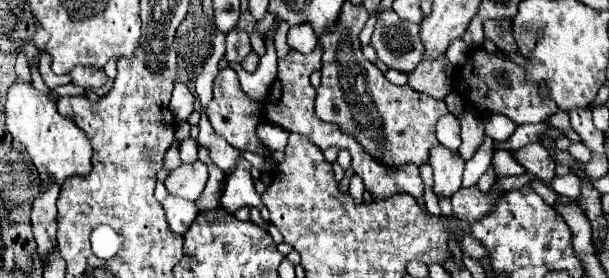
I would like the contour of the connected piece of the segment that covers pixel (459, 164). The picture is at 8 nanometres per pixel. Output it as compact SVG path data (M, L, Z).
M442 144L432 146L430 164L434 168L434 192L436 196L452 196L462 184L462 172L466 160L458 154L458 150L446 148Z

